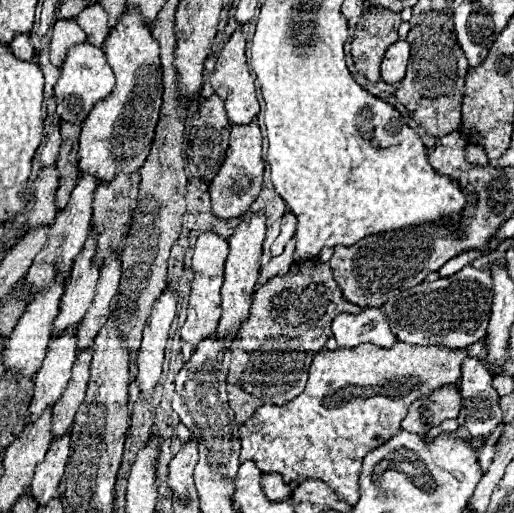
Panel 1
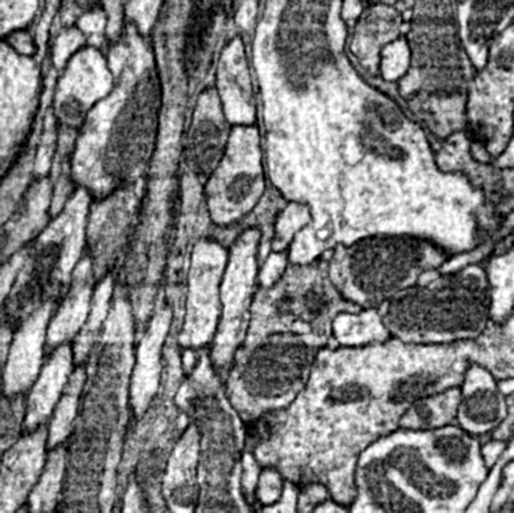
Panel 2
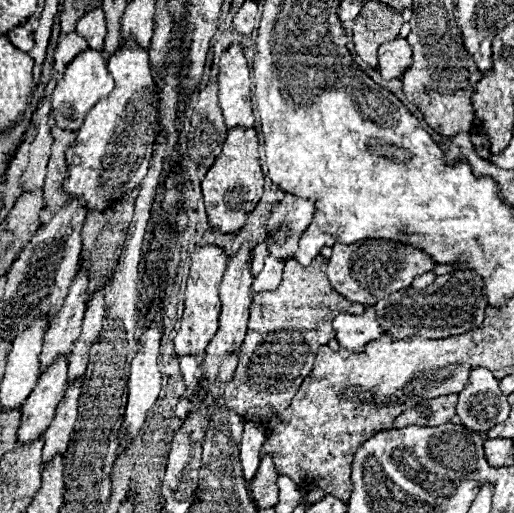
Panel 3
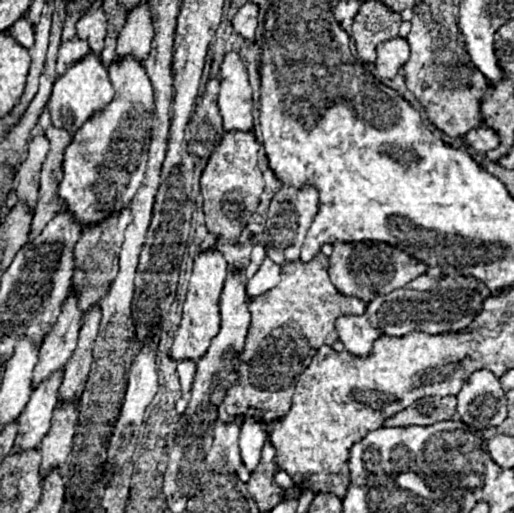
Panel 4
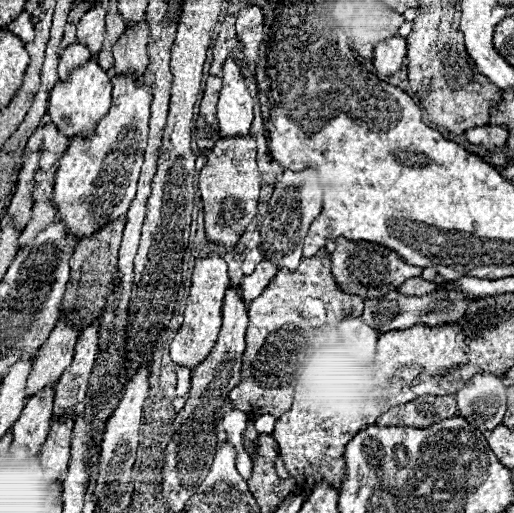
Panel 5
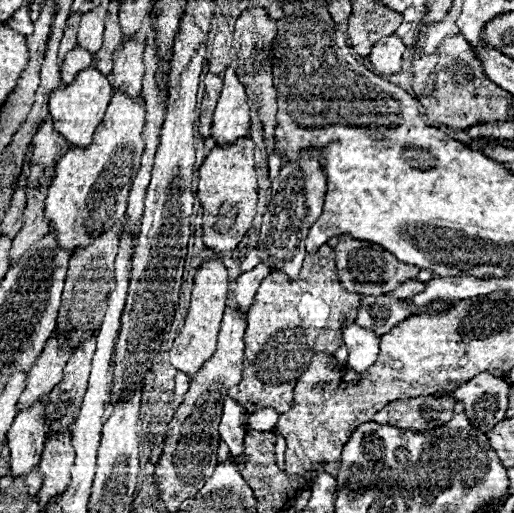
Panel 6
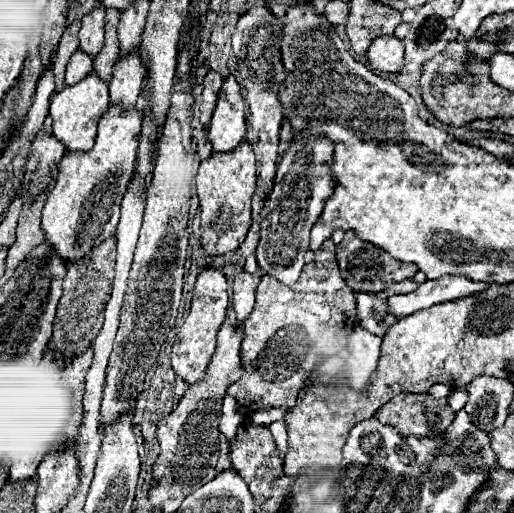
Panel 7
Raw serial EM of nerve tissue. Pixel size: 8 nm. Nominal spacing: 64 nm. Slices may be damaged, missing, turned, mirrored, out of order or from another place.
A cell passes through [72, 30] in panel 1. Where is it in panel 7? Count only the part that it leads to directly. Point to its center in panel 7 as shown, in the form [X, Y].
[80, 65]

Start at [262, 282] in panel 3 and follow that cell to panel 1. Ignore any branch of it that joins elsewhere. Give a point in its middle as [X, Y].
[280, 266]

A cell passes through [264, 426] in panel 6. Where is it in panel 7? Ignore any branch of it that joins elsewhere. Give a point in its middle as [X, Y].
[268, 416]

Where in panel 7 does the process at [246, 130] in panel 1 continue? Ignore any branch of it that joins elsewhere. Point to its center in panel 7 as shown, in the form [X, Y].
[226, 183]

